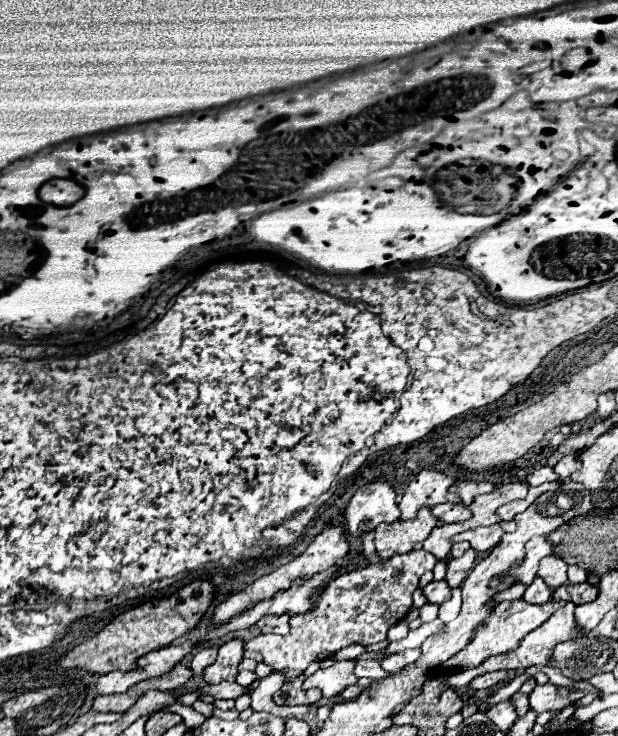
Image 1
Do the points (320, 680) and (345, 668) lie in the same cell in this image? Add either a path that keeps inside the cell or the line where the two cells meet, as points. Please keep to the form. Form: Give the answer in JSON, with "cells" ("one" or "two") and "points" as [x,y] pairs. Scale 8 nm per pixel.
{"cells":"one","points":[[335,680]]}

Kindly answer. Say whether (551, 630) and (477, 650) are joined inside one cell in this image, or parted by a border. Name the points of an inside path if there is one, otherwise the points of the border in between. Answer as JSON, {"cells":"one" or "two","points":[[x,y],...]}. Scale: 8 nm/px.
{"cells":"two","points":[[452,670],[476,668],[486,659],[515,651],[528,633],[535,631],[540,625],[548,621],[558,609],[565,605],[565,602]]}

